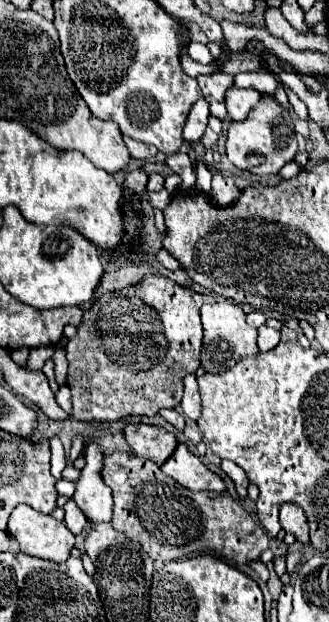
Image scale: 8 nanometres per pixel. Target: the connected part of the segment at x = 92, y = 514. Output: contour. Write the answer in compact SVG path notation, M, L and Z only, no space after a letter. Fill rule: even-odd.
M97 444L85 446L87 466L81 470L81 478L77 480L77 490L73 494L75 504L81 508L89 522L111 522L113 514L113 496L111 488L107 488L99 476L103 466L103 452Z

